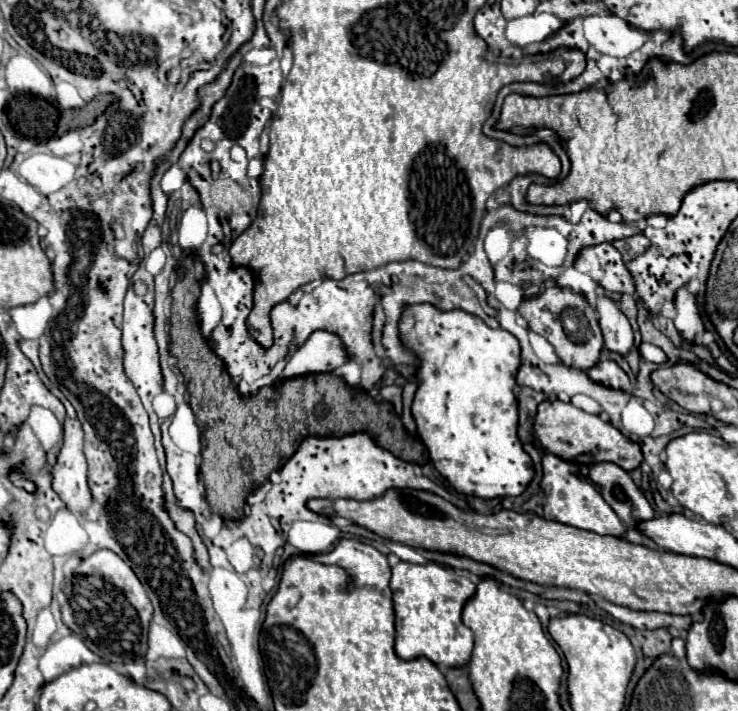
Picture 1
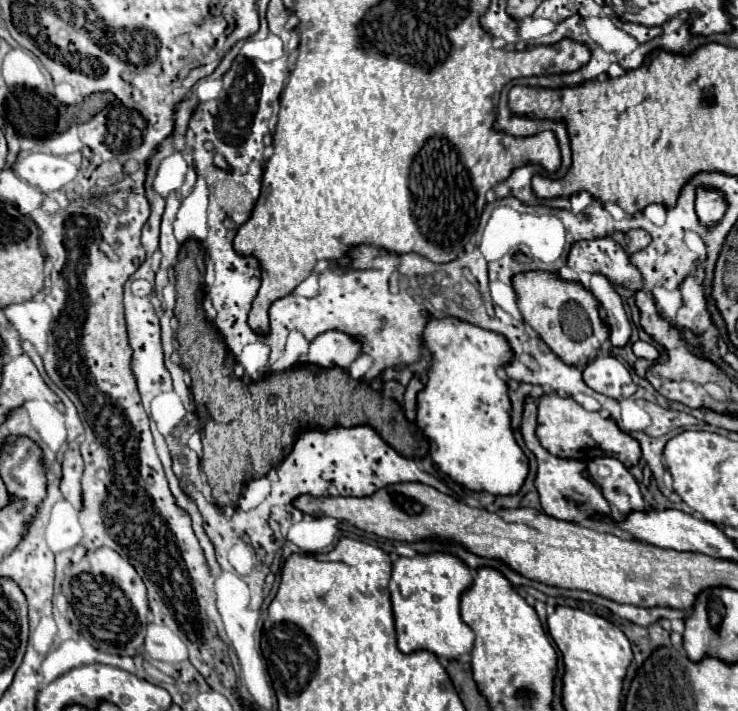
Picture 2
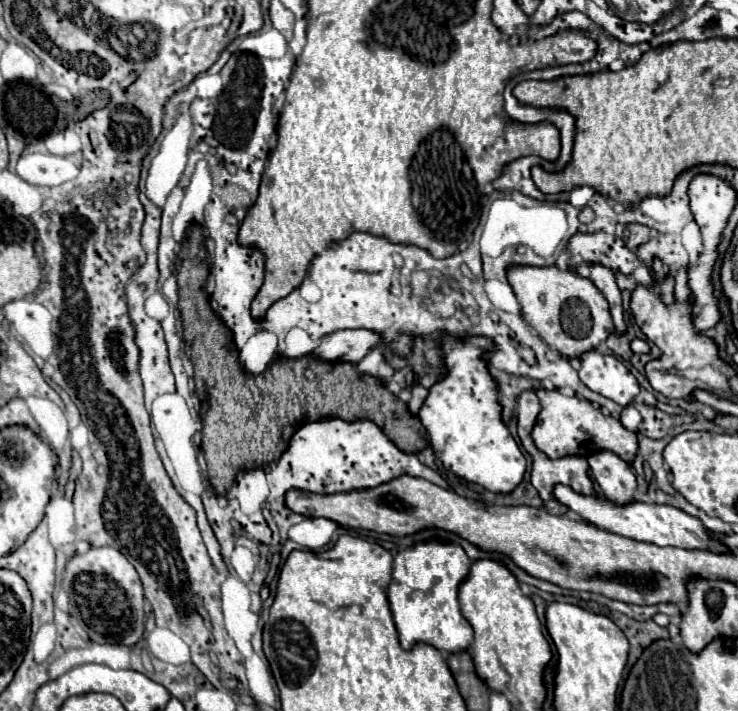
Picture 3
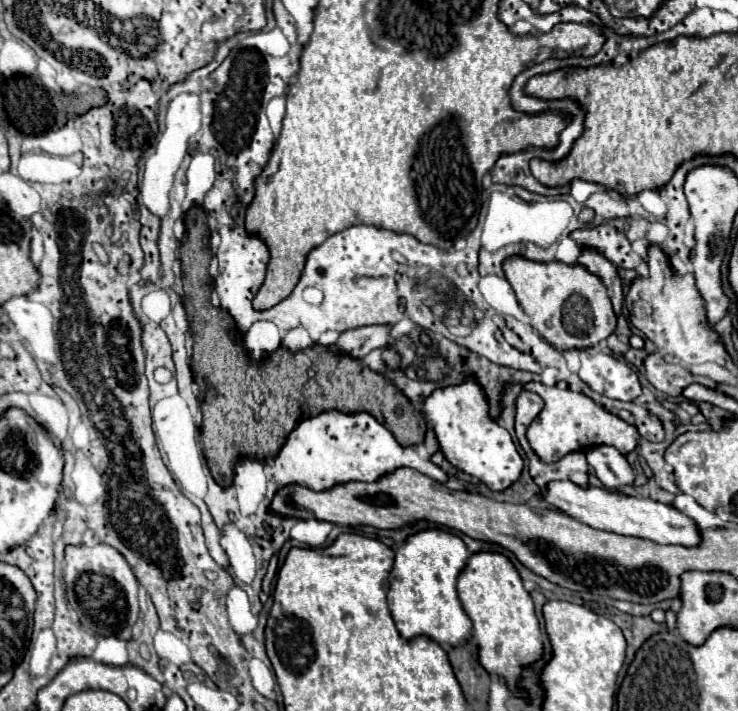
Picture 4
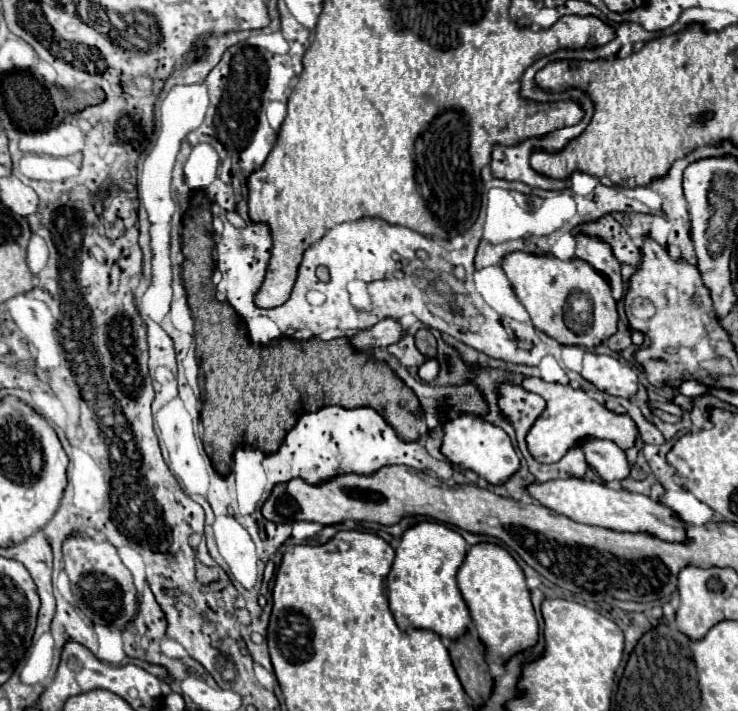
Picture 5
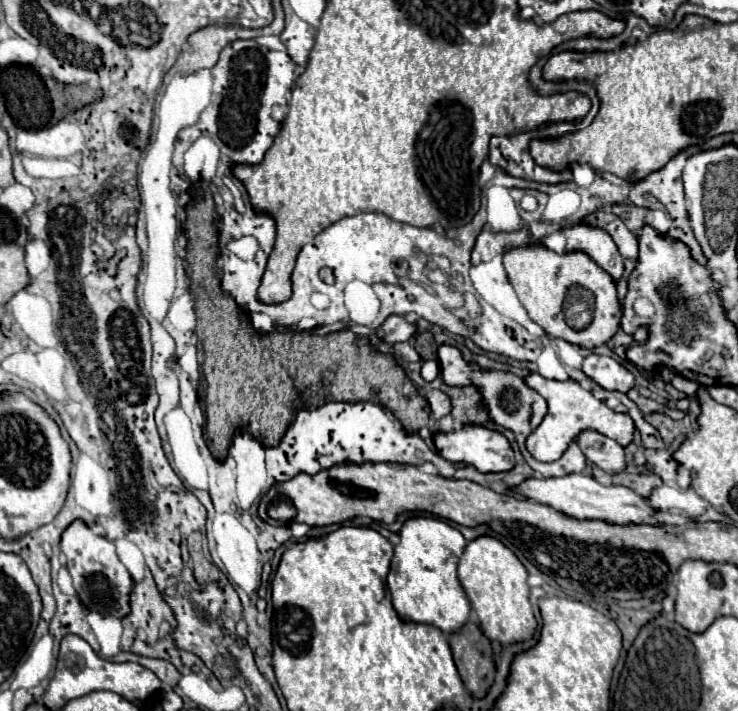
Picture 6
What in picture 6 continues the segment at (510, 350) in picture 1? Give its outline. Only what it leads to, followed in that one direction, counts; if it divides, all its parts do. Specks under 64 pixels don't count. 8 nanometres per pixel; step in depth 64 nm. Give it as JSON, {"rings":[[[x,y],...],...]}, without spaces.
{"rings":[[[468,426],[462,432],[436,432],[434,434],[434,446],[438,456],[442,456],[448,462],[464,462],[476,466],[480,472],[504,472],[514,466],[514,452],[508,440],[494,430],[482,428],[482,426]]]}

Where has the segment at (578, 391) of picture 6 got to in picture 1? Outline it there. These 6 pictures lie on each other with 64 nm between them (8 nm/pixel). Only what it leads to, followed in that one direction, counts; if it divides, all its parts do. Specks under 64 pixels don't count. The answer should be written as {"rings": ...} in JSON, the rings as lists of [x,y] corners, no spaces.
{"rings":[[[544,400],[538,404],[538,412],[534,418],[534,434],[540,444],[554,456],[574,462],[574,464],[596,464],[596,462],[614,462],[624,470],[634,470],[642,462],[642,450],[636,442],[628,440],[618,428],[610,422],[604,422],[596,414],[588,414],[576,408],[572,402],[562,400]]]}

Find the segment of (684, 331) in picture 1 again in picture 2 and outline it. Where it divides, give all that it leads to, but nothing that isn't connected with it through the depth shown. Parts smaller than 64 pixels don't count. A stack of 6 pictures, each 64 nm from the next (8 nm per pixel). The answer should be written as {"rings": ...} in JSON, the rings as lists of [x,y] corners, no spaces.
{"rings":[[[688,276],[688,280],[682,282],[682,294],[684,304],[678,310],[676,322],[694,334],[704,334],[712,326],[712,316],[708,312],[708,300],[702,282],[698,282],[696,276]]]}

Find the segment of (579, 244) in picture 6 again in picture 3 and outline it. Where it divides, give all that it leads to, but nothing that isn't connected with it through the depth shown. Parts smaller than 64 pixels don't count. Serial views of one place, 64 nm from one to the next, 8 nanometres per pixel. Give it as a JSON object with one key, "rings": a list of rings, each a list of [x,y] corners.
{"rings":[[[592,264],[590,266],[590,278],[610,304],[610,314],[614,318],[616,334],[626,332],[626,324],[622,318],[622,294],[620,294],[620,288],[616,284],[616,274],[602,264]]]}

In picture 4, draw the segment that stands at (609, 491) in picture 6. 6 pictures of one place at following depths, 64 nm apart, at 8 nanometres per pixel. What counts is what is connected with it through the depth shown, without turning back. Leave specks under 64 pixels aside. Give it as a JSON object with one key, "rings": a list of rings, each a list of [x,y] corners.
{"rings":[[[556,480],[546,486],[542,498],[560,512],[588,524],[592,528],[608,530],[622,536],[638,536],[658,544],[680,544],[680,546],[696,546],[700,542],[698,526],[688,516],[680,514],[674,506],[654,502],[642,496],[628,496],[622,492],[608,492],[608,488],[598,486],[584,486],[572,484],[570,480]]]}

